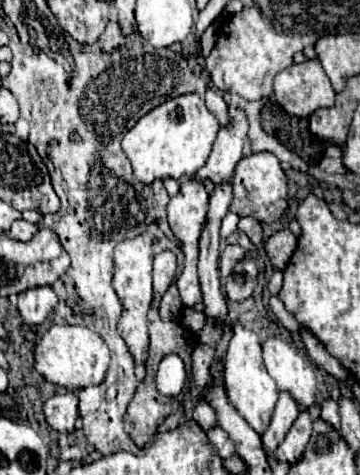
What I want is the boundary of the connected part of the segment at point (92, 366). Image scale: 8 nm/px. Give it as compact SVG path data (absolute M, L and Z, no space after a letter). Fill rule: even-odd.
M53 324L35 348L35 370L51 384L67 390L81 390L91 384L101 384L109 366L109 350L101 336L87 326L57 326Z

